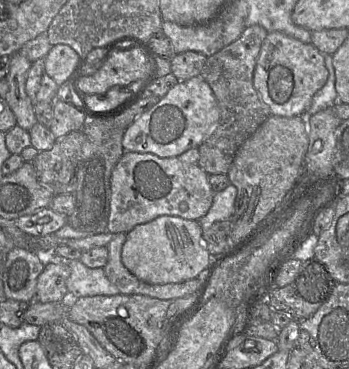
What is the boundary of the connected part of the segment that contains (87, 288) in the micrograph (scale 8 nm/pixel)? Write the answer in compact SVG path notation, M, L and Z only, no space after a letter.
M79 260L63 261L70 268L66 281L68 299L91 296L114 296L120 294L106 277L103 268L89 268Z

